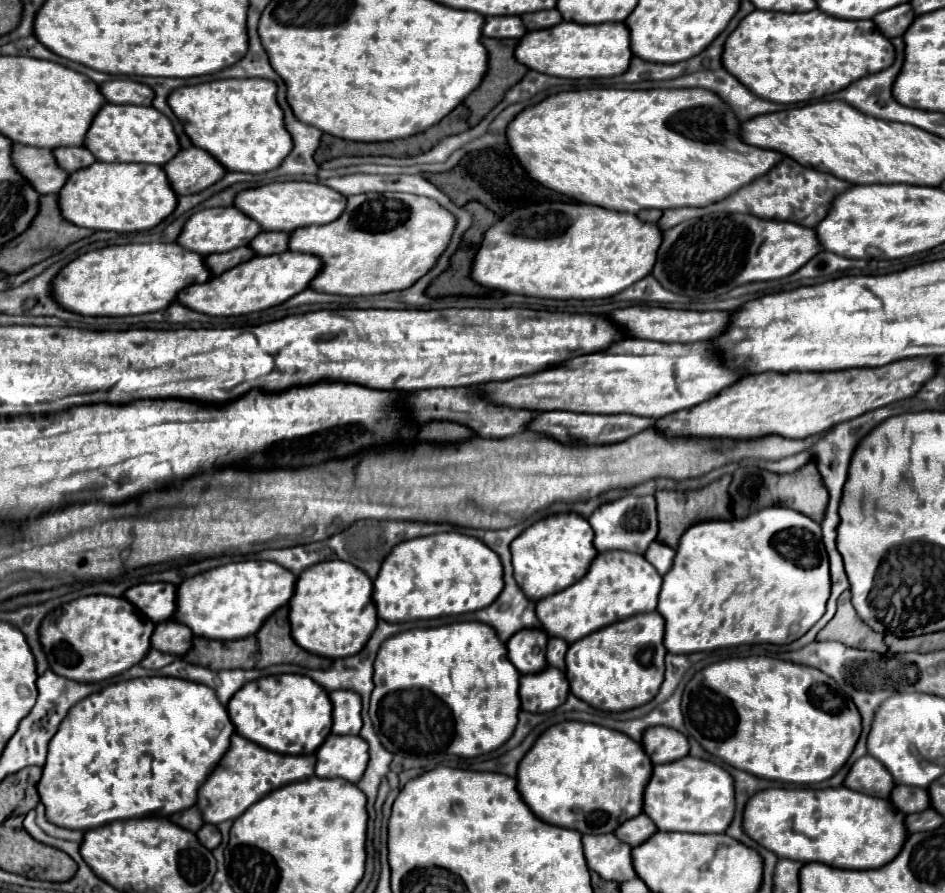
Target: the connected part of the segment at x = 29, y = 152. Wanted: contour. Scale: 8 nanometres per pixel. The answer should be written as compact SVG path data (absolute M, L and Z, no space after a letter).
M14 143L14 165L26 179L32 181L34 189L38 189L40 195L58 193L68 179L68 173L56 163L52 149Z

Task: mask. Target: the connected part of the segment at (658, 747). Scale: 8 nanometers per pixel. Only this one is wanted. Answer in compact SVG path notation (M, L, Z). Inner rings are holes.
M666 727L646 729L646 737L642 737L642 745L654 765L678 761L686 757L690 751L686 735L682 735L676 729L666 729Z

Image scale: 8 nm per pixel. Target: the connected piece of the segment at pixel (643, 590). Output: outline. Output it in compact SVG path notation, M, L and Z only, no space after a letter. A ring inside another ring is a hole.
M606 551L596 555L590 571L572 587L536 601L536 617L548 637L560 637L566 643L574 643L600 627L622 621L638 613L656 611L662 577L658 571L638 553Z

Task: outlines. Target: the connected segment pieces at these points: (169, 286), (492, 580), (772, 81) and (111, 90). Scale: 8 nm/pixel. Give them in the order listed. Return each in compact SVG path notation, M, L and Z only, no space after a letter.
M132 243L132 245L114 245L114 247L94 249L90 253L80 255L58 273L52 285L52 293L62 307L80 315L112 315L112 317L144 315L144 313L166 309L168 305L176 303L178 291L194 283L204 283L210 277L212 273L206 269L204 257L194 251L182 249L178 243L144 243L144 245Z
M436 533L396 545L374 579L372 599L382 621L402 623L484 609L502 591L502 563L492 549L460 533Z
M820 9L808 13L778 13L778 11L752 11L730 33L724 45L722 63L728 73L734 73L752 93L766 97L774 103L808 103L824 95L836 93L864 75L878 73L894 63L894 45L880 33L874 21L848 21L836 19Z
M114 79L114 81L106 81L100 85L102 95L106 97L108 103L116 103L116 105L152 105L154 99L154 91L138 81L132 79Z

